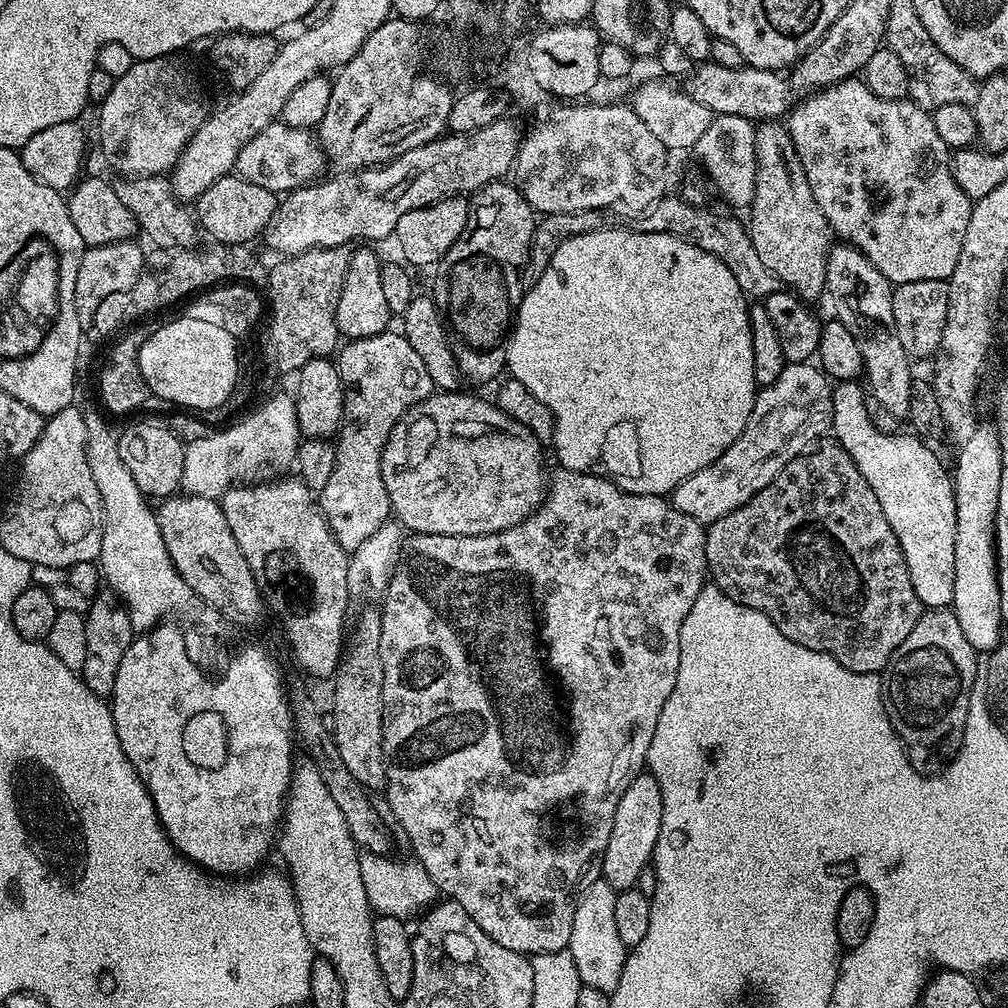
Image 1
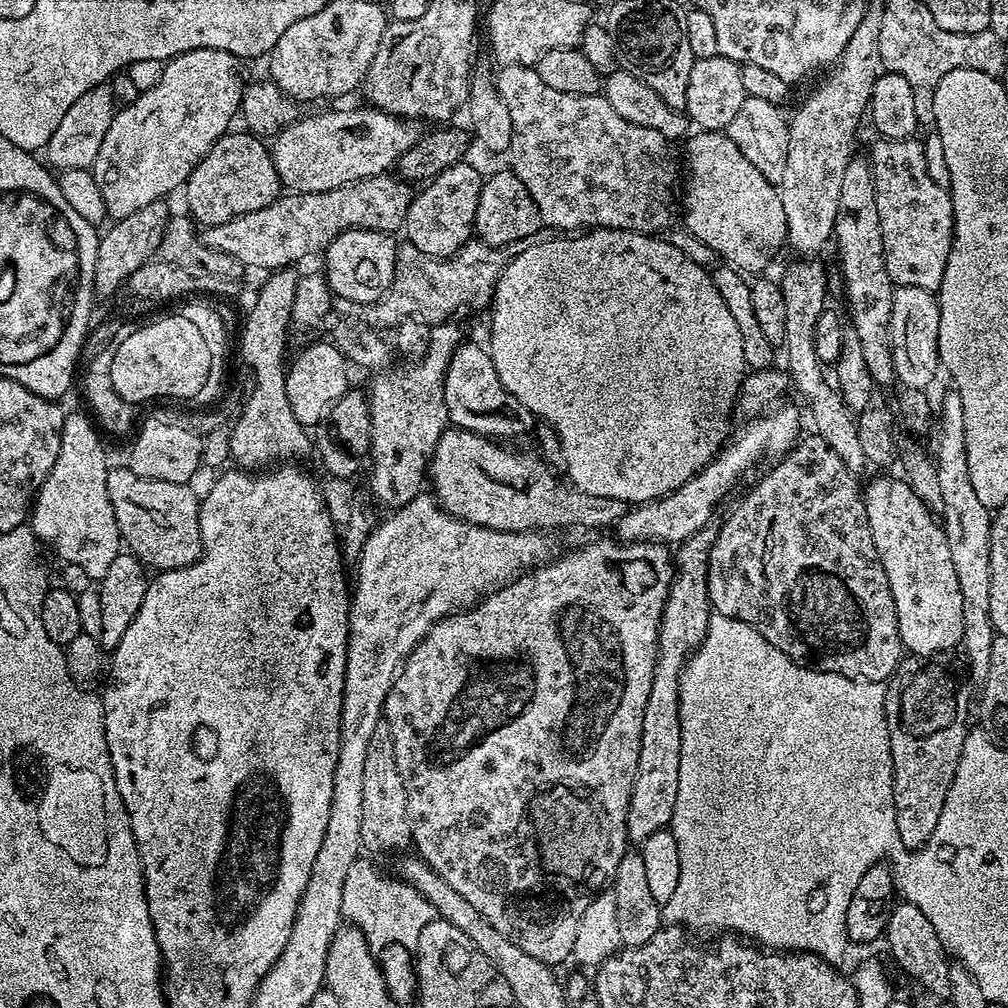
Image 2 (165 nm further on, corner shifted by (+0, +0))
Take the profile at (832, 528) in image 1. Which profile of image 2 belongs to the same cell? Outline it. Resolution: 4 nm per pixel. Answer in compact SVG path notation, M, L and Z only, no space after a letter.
M817 434L805 435L803 439L797 443L796 447L788 453L787 456L777 459L776 464L748 493L744 496L744 501L729 514L724 520L724 525L719 525L716 533L716 541L712 544L712 549L708 555L708 603L711 611L718 616L725 616L726 618L739 618L742 622L746 622L750 626L754 626L754 630L758 630L766 638L766 642L770 642L778 650L782 650L782 654L786 654L795 664L802 664L805 668L814 668L818 672L833 672L834 674L842 674L846 678L851 680L861 680L862 682L870 682L871 684L884 684L888 682L888 679L892 676L892 671L900 664L900 655L905 655L906 649L902 638L900 637L900 631L898 630L898 614L896 613L896 607L894 606L894 594L890 594L890 582L886 578L886 570L882 566L882 562L878 558L878 550L874 546L874 538L870 534L870 522L866 518L866 510L864 509L864 498L862 495L861 485L856 485L858 482L858 476L851 473L847 469L845 462L842 462L841 458L823 441L823 439Z

